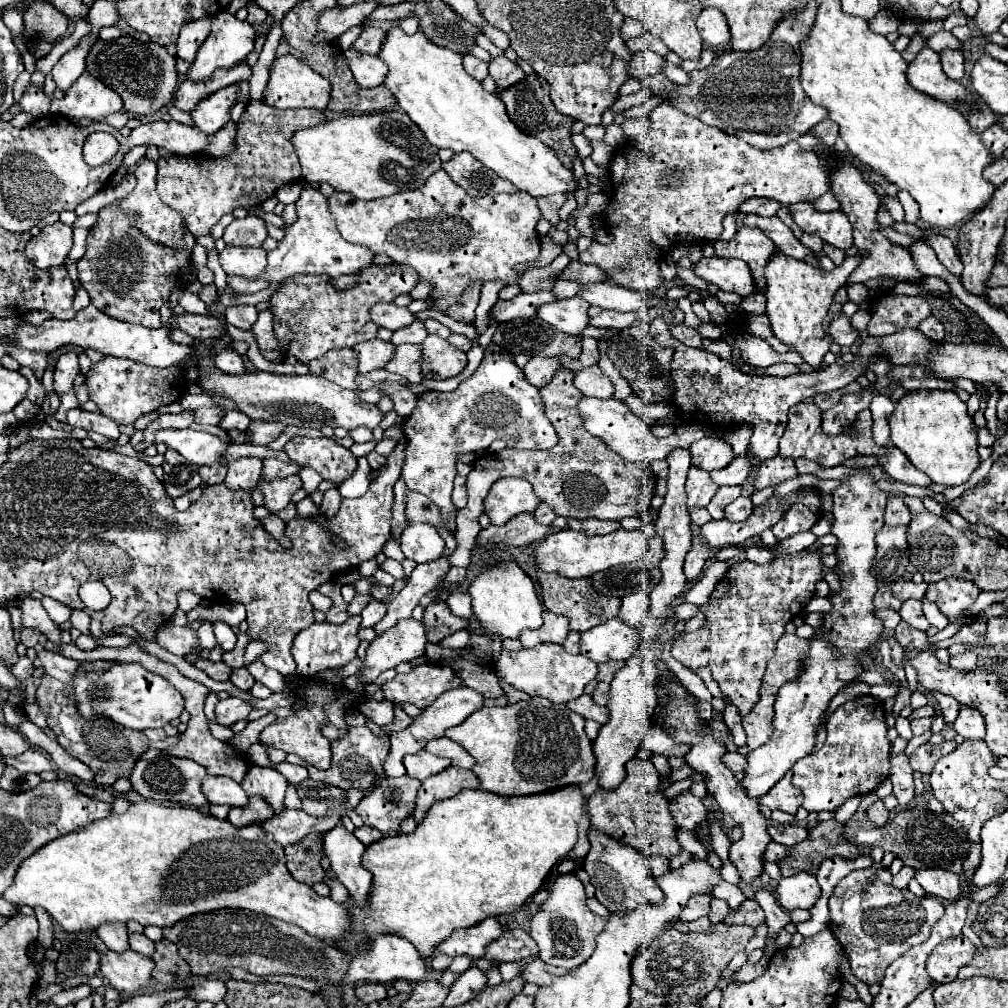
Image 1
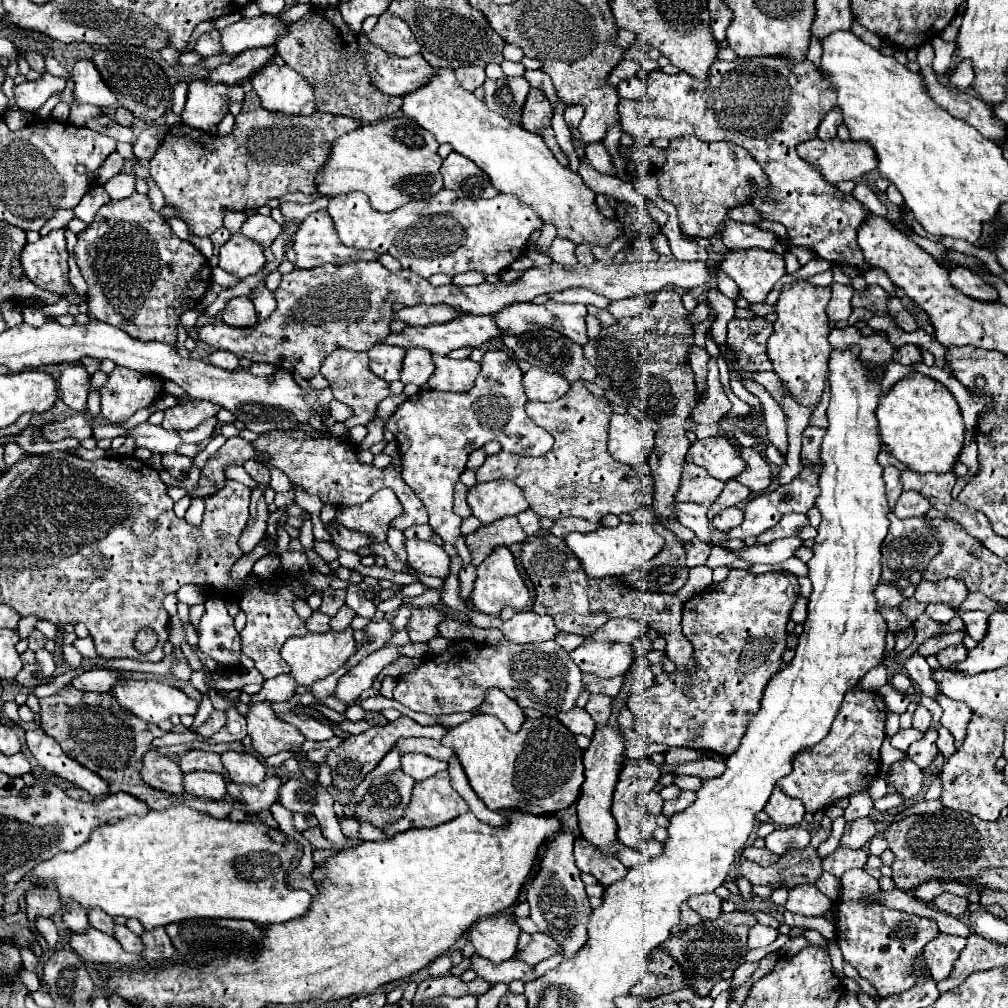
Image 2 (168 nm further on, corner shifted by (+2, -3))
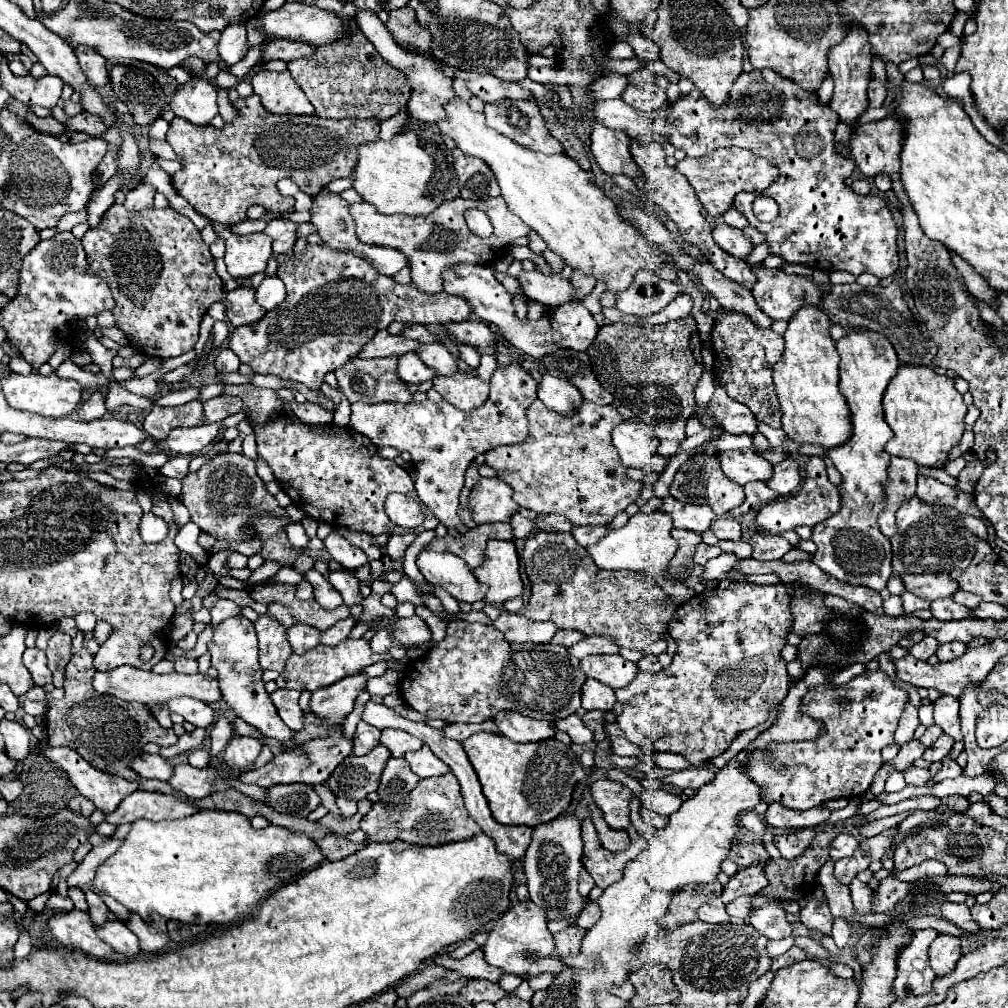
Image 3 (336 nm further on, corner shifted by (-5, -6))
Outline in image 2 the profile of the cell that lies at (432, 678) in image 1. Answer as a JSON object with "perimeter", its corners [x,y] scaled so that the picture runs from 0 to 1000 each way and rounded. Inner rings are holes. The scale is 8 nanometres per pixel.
{"perimeter":[[[466,634],[446,636],[441,647],[421,656],[413,666],[395,672],[391,693],[409,705],[425,709],[468,705],[478,699],[480,684],[494,682],[516,701],[534,703],[540,709],[554,709],[571,699],[579,684],[577,666],[552,638],[482,638]]]}

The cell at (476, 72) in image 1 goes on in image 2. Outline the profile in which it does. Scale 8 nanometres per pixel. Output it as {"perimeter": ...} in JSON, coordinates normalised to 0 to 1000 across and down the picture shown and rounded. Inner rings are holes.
{"perimeter":[[[472,64],[452,68],[450,72],[452,72],[452,78],[454,78],[456,82],[460,82],[460,88],[464,88],[464,90],[470,90],[472,86],[476,86],[476,84],[482,80],[480,68],[478,68],[478,66],[472,66]]]}

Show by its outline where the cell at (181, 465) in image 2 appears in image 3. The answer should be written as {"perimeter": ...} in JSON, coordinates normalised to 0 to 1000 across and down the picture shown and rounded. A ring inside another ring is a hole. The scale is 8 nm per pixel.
{"perimeter":[[[174,452],[164,462],[160,462],[158,468],[162,472],[166,472],[166,474],[178,474],[178,476],[182,476],[186,472],[186,468],[188,468],[188,454],[186,452]]]}

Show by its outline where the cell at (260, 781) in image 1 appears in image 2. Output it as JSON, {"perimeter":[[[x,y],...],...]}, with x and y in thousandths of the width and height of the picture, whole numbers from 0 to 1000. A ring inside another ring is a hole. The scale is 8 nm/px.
{"perimeter":[[[224,745],[224,747],[220,747],[220,755],[228,767],[230,777],[258,779],[264,773],[264,761],[248,747]]]}

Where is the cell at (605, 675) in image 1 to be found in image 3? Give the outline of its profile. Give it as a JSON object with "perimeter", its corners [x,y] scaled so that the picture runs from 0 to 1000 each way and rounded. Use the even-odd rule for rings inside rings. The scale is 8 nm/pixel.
{"perimeter":[[[588,673],[580,675],[580,679],[576,683],[576,700],[580,704],[588,704],[588,702],[606,704],[610,700],[610,694],[612,694],[610,687],[604,681],[600,681]]]}

